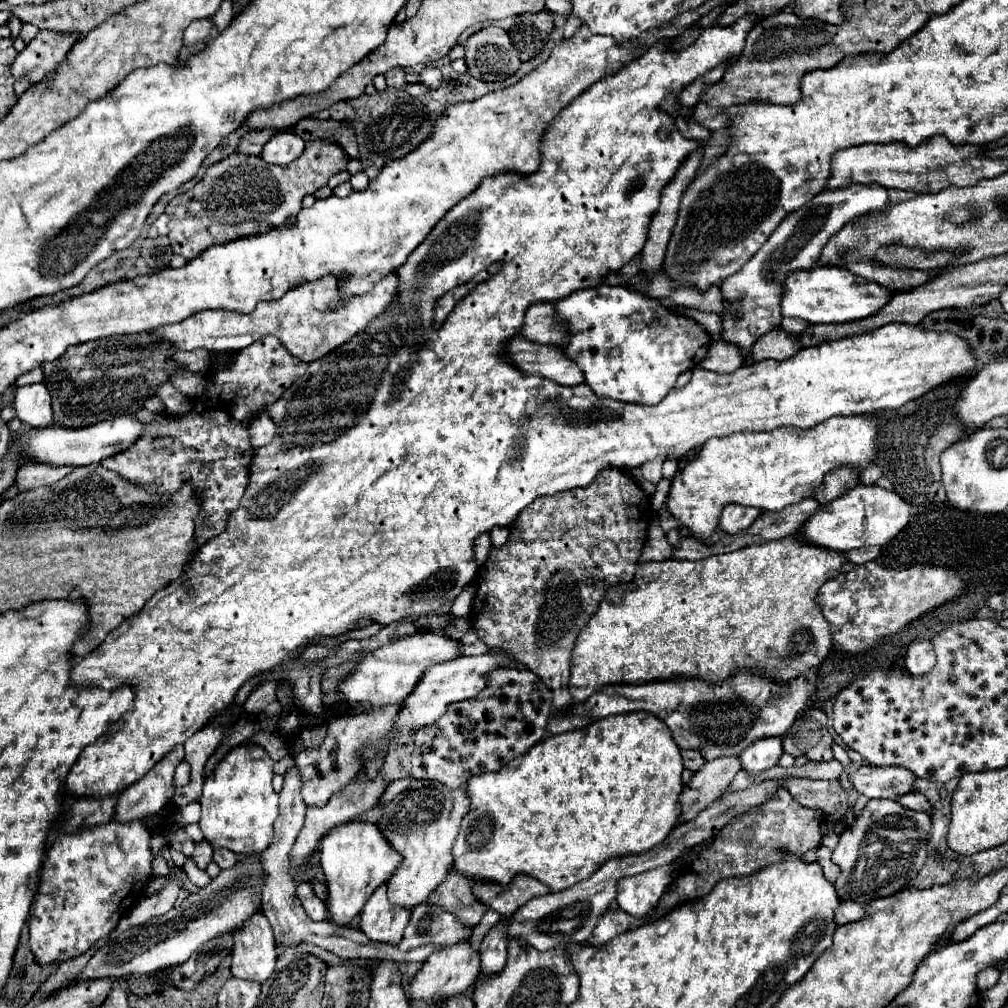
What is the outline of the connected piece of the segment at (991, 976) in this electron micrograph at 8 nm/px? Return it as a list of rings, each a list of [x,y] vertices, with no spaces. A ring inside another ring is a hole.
[[[987,968],[985,972],[977,974],[977,988],[979,990],[989,990],[997,984],[997,980],[999,980],[999,972],[995,968]]]

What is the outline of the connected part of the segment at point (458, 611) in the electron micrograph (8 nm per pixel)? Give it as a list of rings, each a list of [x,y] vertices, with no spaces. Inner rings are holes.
[[[469,584],[463,590],[463,594],[457,596],[457,600],[453,602],[449,614],[455,616],[455,618],[465,618],[471,612],[471,608],[473,608],[473,598],[475,598],[475,584]]]

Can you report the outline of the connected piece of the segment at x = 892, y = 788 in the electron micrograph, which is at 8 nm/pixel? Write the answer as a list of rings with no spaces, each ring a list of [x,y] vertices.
[[[861,766],[847,774],[851,786],[867,798],[887,798],[895,800],[899,794],[913,790],[917,776],[905,768],[877,768]]]

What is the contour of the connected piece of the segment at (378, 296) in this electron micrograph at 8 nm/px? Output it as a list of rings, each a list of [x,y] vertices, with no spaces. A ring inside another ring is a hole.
[[[397,274],[385,276],[385,282],[379,282],[373,292],[365,296],[353,296],[345,298],[339,292],[339,280],[333,276],[325,276],[317,282],[309,282],[301,286],[299,290],[287,292],[283,298],[275,302],[261,302],[251,314],[239,314],[239,312],[225,312],[225,310],[215,310],[215,312],[197,312],[183,320],[181,324],[175,326],[165,326],[155,330],[157,336],[165,336],[177,346],[179,350],[195,350],[195,348],[205,348],[209,352],[213,350],[233,350],[239,352],[241,348],[253,344],[255,340],[263,336],[277,336],[281,344],[289,350],[291,356],[303,360],[303,362],[313,362],[319,360],[321,356],[329,354],[333,348],[345,344],[349,336],[355,336],[373,316],[379,316],[389,302],[395,296],[397,288]],[[339,298],[345,300],[345,306],[333,308],[339,304]]]

